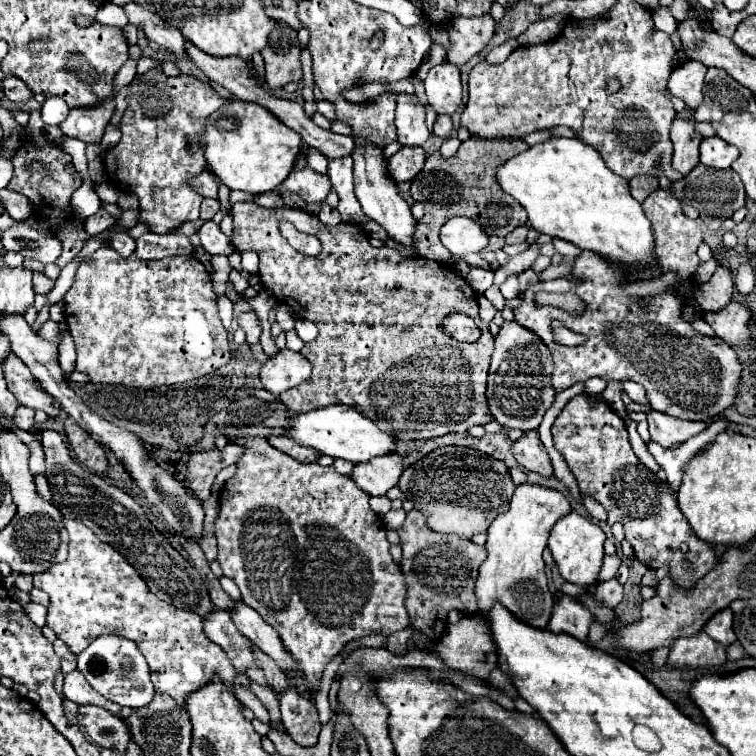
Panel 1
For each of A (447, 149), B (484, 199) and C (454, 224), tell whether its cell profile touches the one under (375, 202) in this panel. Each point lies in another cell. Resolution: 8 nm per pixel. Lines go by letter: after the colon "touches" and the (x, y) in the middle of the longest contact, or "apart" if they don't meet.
A: apart
B: touches (414, 233)
C: apart

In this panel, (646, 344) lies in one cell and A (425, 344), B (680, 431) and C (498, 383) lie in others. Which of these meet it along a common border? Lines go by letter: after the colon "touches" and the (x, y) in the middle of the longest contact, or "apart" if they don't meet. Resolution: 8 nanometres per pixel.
A: apart
B: touches (678, 417)
C: touches (547, 349)

